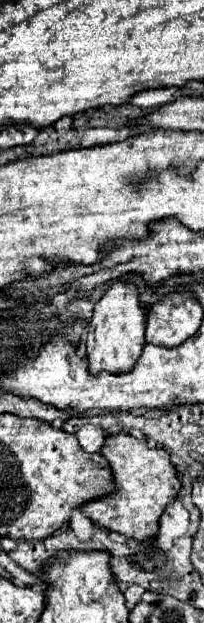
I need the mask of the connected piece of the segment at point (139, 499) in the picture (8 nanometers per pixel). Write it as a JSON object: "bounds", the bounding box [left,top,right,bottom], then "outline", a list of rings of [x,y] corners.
{"bounds":[79,431,181,541],"outline":[[[123,431],[115,435],[107,435],[101,453],[109,461],[109,467],[113,471],[115,491],[111,491],[111,495],[103,495],[99,499],[83,503],[79,507],[81,513],[89,517],[93,523],[99,523],[111,531],[119,531],[125,537],[137,541],[153,541],[159,529],[161,513],[171,501],[175,501],[181,489],[169,453],[161,447],[151,449],[147,441]]]}

